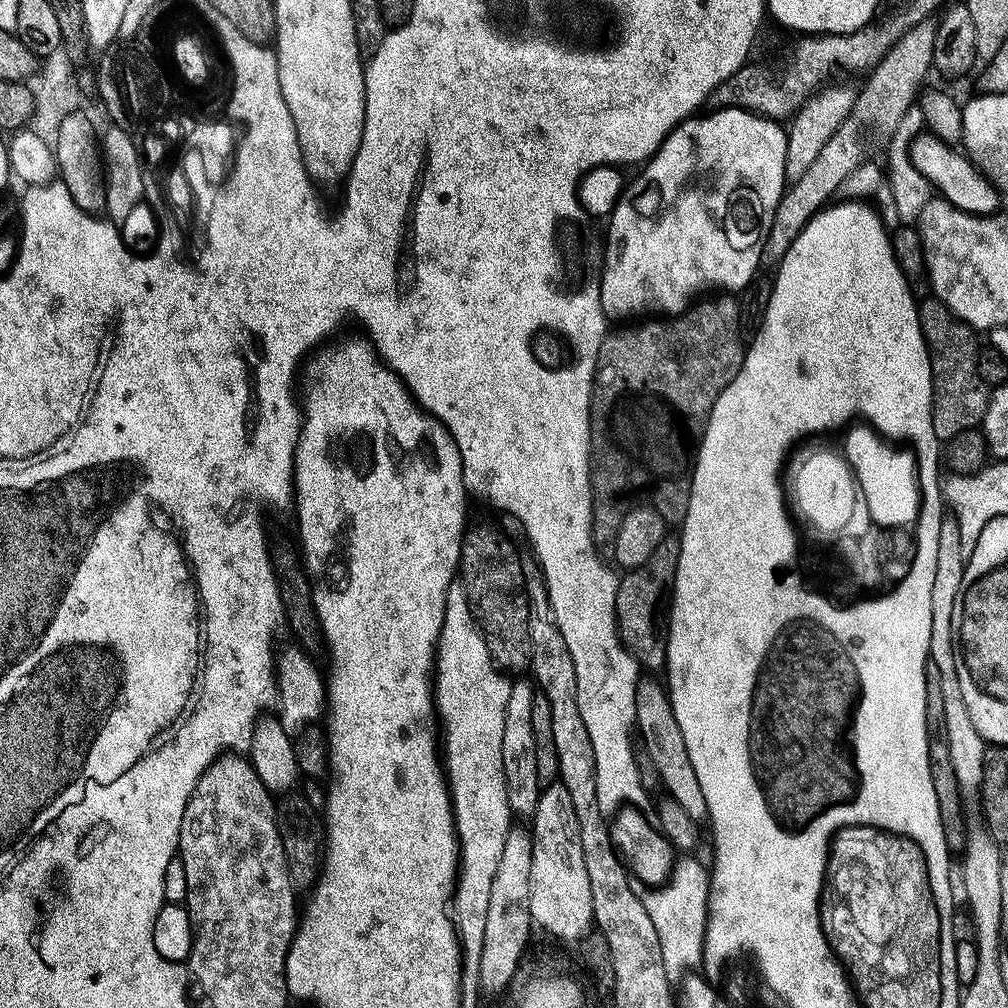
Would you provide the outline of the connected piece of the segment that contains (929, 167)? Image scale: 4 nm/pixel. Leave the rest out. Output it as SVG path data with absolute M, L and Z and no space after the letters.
M917 135L911 144L912 164L943 199L950 201L958 210L975 216L990 216L1001 207L1002 193L984 177L984 173L963 151L957 150L953 145L944 144L936 136L923 135Z

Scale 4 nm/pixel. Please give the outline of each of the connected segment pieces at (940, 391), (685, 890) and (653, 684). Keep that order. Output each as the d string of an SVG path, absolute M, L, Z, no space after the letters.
M924 298L918 304L920 310L920 329L928 347L928 357L932 367L932 425L937 440L947 442L962 430L980 428L984 423L986 406L990 395L990 384L980 373L980 348L976 345L977 333L968 324L957 320L950 309L935 298Z
M679 865L673 873L671 882L661 884L647 893L650 898L647 919L652 919L652 928L660 946L662 970L668 980L678 982L701 960L704 960L704 929L708 922L708 898L710 895L710 876L702 867L686 868Z
M644 678L636 685L635 727L638 729L639 743L658 766L658 773L661 775L663 789L667 795L681 804L694 821L707 821L706 794L702 794L702 785L698 783L698 774L694 774L694 762L690 762L690 754L686 754L686 738L682 738L682 729L678 727L678 718L674 718L672 703L665 685L661 681L659 684L656 680Z

